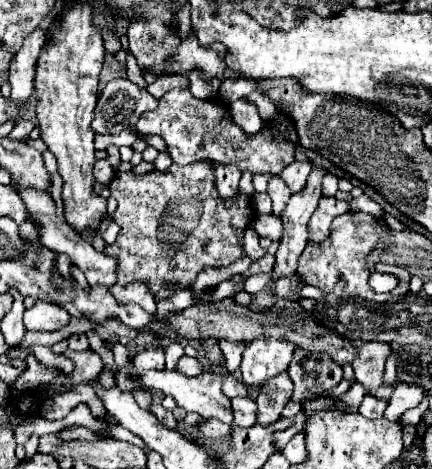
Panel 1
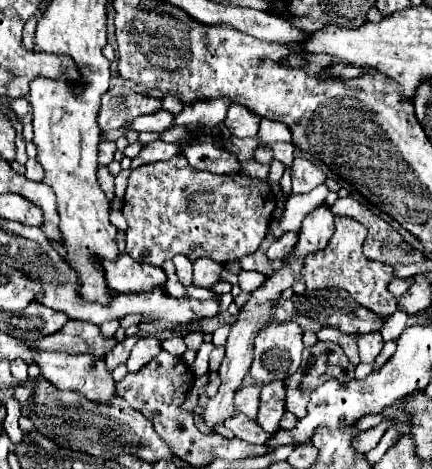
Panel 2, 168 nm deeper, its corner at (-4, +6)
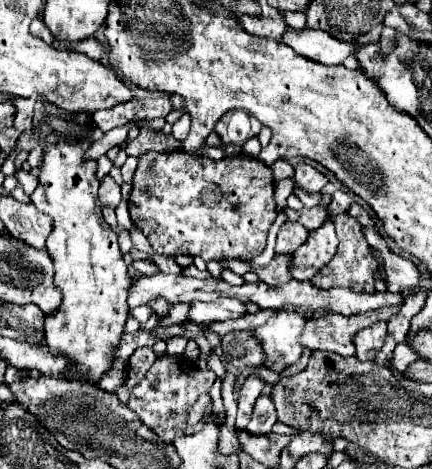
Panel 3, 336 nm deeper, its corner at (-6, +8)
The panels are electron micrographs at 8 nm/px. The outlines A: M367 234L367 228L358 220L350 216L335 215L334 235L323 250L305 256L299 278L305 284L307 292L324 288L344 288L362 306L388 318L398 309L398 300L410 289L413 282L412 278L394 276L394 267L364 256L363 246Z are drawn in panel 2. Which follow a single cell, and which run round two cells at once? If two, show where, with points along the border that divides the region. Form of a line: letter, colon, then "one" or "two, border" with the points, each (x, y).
A: two, border (396, 278), (387, 285), (387, 288), (397, 301)

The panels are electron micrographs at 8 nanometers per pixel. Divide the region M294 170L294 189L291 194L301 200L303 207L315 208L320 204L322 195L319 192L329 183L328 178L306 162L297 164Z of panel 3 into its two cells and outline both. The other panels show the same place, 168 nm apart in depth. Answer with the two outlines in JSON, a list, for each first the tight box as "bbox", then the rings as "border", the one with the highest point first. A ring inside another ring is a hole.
[{"bbox":[294,162,329,193],"border":[[[306,162],[297,164],[294,170],[294,181],[308,193],[319,193],[329,183],[328,178],[324,174],[318,172],[314,166],[310,166]]]},{"bbox":[291,181,322,208],"border":[[[294,181],[293,188],[294,189],[291,194],[294,194],[294,196],[297,196],[297,198],[301,200],[303,207],[315,208],[320,204],[320,199],[322,199],[322,195],[320,193],[308,193],[307,191],[304,191],[300,185],[296,184],[296,181]]]}]

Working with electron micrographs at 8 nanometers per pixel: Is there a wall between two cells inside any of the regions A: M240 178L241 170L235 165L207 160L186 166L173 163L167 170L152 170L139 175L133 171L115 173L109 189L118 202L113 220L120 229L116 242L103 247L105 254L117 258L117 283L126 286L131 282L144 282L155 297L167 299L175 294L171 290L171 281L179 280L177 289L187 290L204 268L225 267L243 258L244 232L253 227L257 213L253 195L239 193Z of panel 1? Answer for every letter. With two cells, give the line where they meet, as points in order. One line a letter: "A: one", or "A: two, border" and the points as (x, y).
A: two, border (211, 162), (210, 167), (214, 176), (215, 190), (223, 198), (230, 198), (239, 193)

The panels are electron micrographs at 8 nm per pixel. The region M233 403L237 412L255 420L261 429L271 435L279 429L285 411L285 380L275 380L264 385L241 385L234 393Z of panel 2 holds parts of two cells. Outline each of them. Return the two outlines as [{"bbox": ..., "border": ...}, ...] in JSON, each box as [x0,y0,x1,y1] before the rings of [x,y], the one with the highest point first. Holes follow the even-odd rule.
[{"bbox":[255,380,285,434],"border":[[[275,380],[261,385],[260,407],[255,421],[265,432],[273,434],[279,429],[279,423],[285,411],[285,380]]]},{"bbox":[233,384,261,420],"border":[[[259,384],[241,385],[233,396],[235,410],[244,413],[251,420],[255,420],[260,407],[260,393],[261,385]]]}]

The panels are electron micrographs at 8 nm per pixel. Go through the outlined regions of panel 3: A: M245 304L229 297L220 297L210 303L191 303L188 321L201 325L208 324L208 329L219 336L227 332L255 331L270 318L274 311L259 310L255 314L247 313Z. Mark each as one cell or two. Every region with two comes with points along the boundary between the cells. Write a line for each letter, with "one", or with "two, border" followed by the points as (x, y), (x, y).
A: two, border (247, 313), (234, 319), (212, 322), (208, 326)

